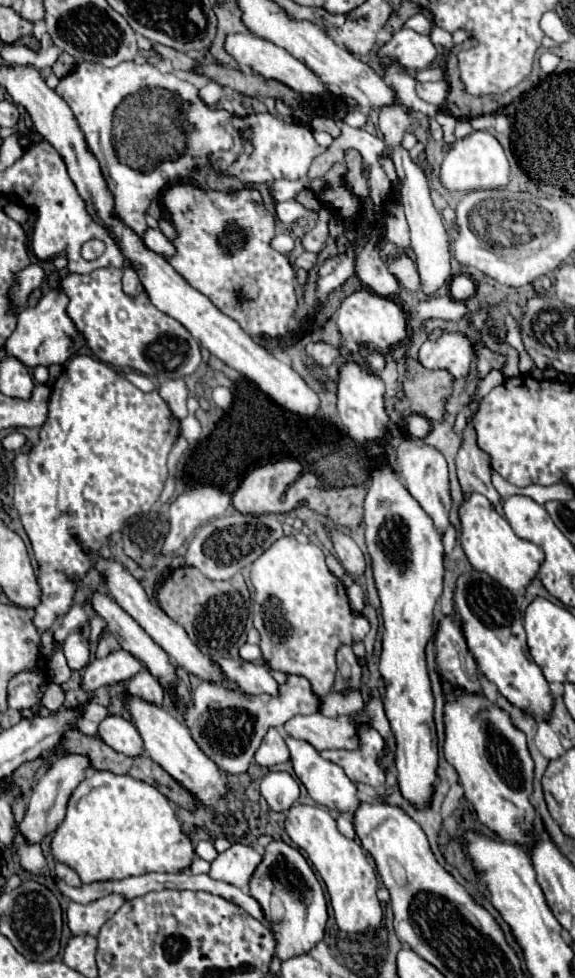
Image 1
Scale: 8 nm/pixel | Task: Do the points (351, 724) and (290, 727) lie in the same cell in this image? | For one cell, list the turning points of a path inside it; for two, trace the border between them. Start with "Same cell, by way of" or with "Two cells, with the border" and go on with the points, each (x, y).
Same cell, by way of (311, 722)

